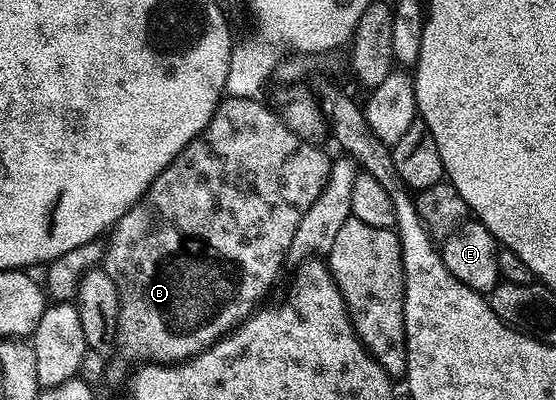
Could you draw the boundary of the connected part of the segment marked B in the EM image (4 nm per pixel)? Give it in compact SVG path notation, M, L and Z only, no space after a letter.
M221 98L206 128L202 128L202 132L198 132L198 136L194 136L194 140L190 140L190 144L186 144L182 152L178 152L176 159L153 180L148 191L116 221L116 225L107 235L102 268L108 273L110 280L114 280L120 293L120 311L116 317L114 342L115 345L120 345L120 350L126 357L146 358L142 360L152 364L187 362L189 358L209 350L215 342L231 334L245 318L251 318L257 307L263 303L260 301L267 296L268 289L275 284L276 277L288 258L290 240L294 240L294 232L298 232L298 223L310 204L314 204L314 200L318 200L318 196L322 196L326 188L333 159L328 158L326 151L319 150L315 141L299 138L275 109L271 110L262 103L260 98Z

